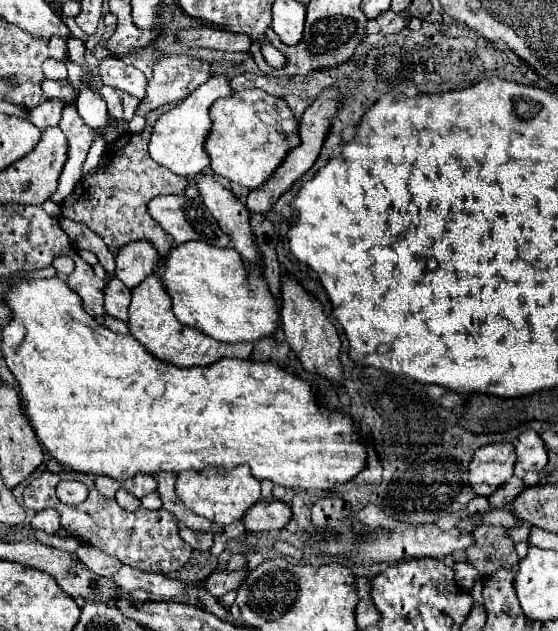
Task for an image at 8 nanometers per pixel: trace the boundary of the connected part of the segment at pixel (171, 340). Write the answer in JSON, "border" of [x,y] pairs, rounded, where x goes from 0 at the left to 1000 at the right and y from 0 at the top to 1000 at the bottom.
{"border":[[[283,437],[262,441],[254,450],[237,456],[237,482],[233,482],[233,504],[229,504],[229,520],[233,529],[283,571],[294,571],[297,577],[312,580],[373,580],[384,577],[394,567],[427,567],[427,571],[444,571],[452,558],[448,542],[427,542],[427,545],[409,545],[384,539],[369,529],[362,529],[351,520],[330,517],[315,507],[308,498],[308,479],[305,469],[297,466],[294,453],[287,450]]]}

